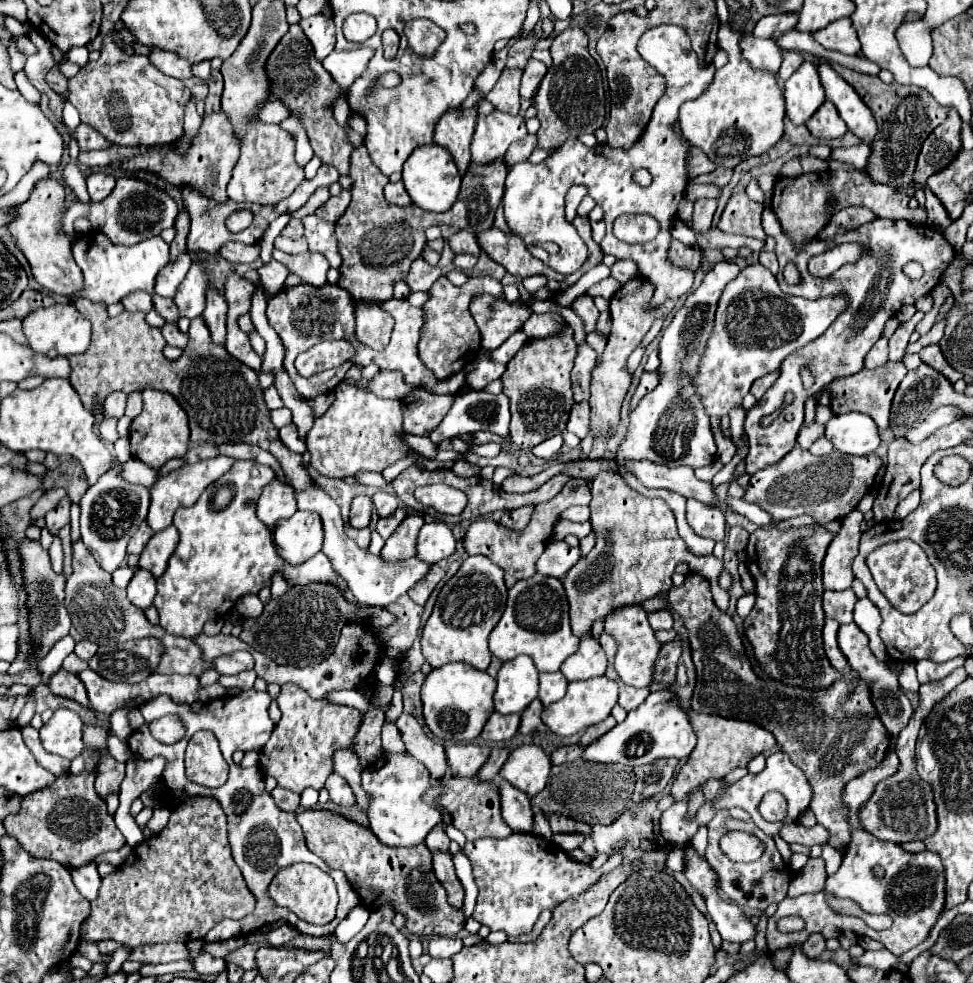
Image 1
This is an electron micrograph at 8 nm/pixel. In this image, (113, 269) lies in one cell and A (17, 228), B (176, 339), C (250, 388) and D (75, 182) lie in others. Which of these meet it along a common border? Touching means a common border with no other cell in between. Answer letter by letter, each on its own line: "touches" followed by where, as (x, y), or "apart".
A: touches (79, 268)
B: apart
C: touches (92, 301)
D: apart

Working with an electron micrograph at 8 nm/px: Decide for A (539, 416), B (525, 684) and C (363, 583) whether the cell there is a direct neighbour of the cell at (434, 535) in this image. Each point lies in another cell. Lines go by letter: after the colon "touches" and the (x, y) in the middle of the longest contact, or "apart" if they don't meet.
A: apart
B: apart
C: touches (422, 560)

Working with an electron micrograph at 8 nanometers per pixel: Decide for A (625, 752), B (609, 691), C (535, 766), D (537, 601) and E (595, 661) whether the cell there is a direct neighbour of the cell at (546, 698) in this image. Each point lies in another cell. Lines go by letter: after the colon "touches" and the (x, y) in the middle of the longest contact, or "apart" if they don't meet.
A: apart
B: touches (559, 698)
C: apart
D: touches (548, 671)
E: touches (563, 675)

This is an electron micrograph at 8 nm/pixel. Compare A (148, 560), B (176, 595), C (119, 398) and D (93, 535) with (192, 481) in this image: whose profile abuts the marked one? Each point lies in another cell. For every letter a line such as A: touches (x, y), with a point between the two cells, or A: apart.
A: touches (163, 528)
B: touches (202, 492)
C: apart
D: touches (149, 504)

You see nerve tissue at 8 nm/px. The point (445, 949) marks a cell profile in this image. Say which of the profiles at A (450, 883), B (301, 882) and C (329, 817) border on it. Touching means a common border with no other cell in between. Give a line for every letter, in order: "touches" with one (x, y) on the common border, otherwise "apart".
A: apart
B: apart
C: touches (442, 935)

